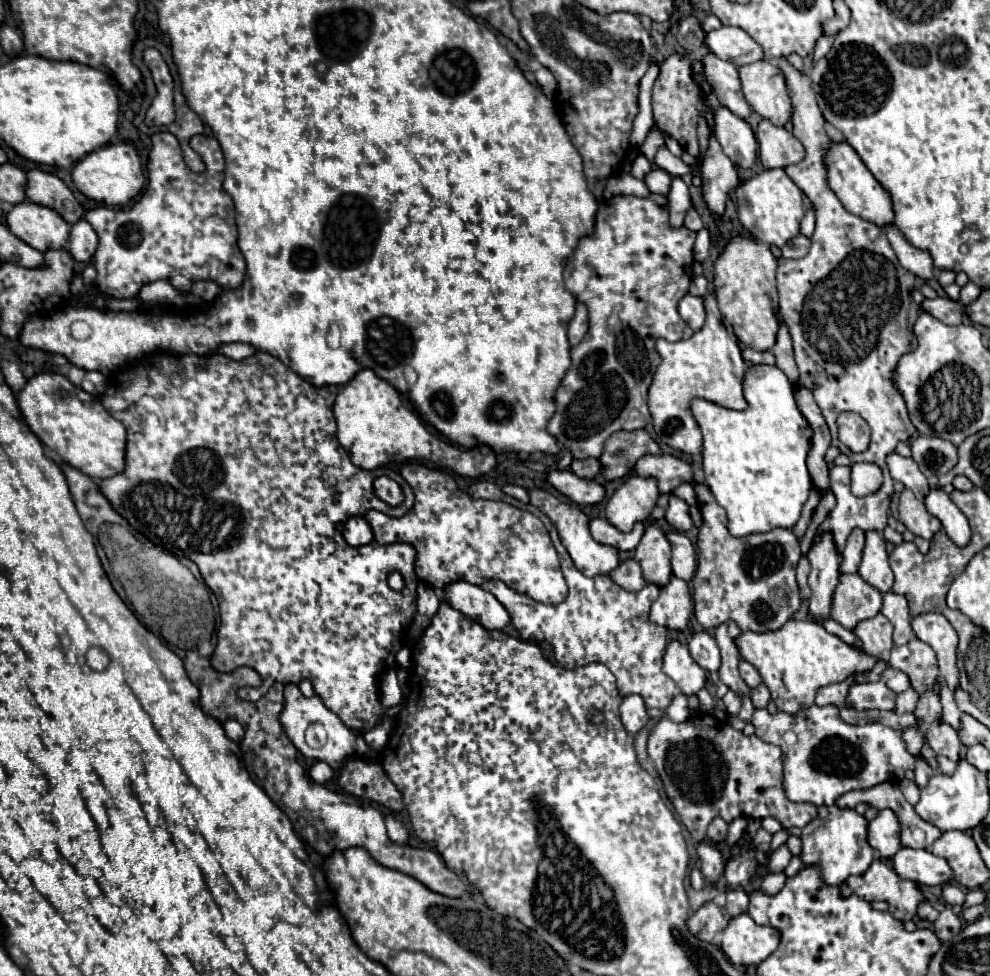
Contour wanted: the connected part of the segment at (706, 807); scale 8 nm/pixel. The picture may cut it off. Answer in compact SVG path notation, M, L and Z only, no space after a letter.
M695 714L687 722L675 724L669 718L663 718L655 724L655 728L649 734L647 742L649 758L655 762L657 774L663 782L665 794L671 800L675 812L679 814L681 822L693 836L693 840L705 840L707 826L715 816L721 816L727 824L735 820L737 816L763 820L767 816L779 820L783 828L799 826L803 828L817 816L817 806L813 804L795 804L785 798L785 790L781 784L781 750L773 744L763 742L761 738L745 736L743 732L733 730L729 724L717 720L711 714Z

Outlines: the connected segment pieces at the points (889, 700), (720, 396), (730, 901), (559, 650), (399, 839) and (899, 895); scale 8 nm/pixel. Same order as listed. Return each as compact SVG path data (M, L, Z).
M867 682L867 684L853 684L847 694L847 706L855 710L893 710L895 706L895 692L889 690L883 682Z
M709 292L707 296L703 296L703 300L705 300L707 320L699 332L695 332L689 340L679 340L679 342L667 342L661 338L657 340L655 348L661 356L661 364L653 374L653 382L647 394L647 404L653 418L653 430L657 434L657 440L683 454L701 452L701 432L695 418L691 416L693 398L703 398L733 410L747 408L741 390L745 374L745 362L741 358L741 350L737 342L729 338L723 326L715 294Z
M741 888L727 892L725 912L727 912L729 916L739 916L739 914L747 912L747 906L749 906L749 896L747 896Z
M473 482L469 486L469 494L473 498L485 498L485 500L503 500L509 502L521 510L529 510L535 514L545 528L551 534L553 546L559 554L559 560L563 564L563 576L569 586L569 596L555 606L545 606L535 602L529 596L517 594L515 590L507 588L501 580L489 580L485 582L485 588L507 608L511 626L519 632L519 636L527 642L549 642L555 652L555 660L563 668L575 668L575 666L587 666L591 662L603 662L617 678L617 688L621 696L639 694L647 708L659 708L665 710L671 700L679 694L677 684L669 676L663 674L663 652L667 646L668 631L663 626L649 622L649 610L651 604L659 596L659 588L655 584L647 584L639 592L627 592L621 586L617 586L607 574L601 576L585 576L581 574L573 560L569 558L567 550L563 548L557 530L553 522L537 510L533 504L523 504L507 494L497 484L491 482Z
M387 816L387 836L395 844L407 844L409 842L409 832L401 822L397 822L393 816Z
M873 860L869 870L861 876L847 878L847 886L853 894L867 902L887 902L893 918L907 922L915 916L919 902L923 902L923 892L911 880L903 880L895 870L881 860Z

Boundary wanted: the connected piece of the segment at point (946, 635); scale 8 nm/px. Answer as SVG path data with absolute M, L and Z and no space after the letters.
M929 612L915 616L911 620L911 628L919 640L927 642L939 660L939 676L947 682L949 690L955 692L959 684L959 668L957 668L957 632L945 620L943 614Z

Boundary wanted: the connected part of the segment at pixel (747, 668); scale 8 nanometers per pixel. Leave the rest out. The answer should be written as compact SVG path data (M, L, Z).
M739 662L739 674L741 674L741 678L745 680L745 684L749 686L749 688L755 688L755 686L759 686L761 684L761 676L759 676L759 672L755 670L755 666L751 666L749 662Z

